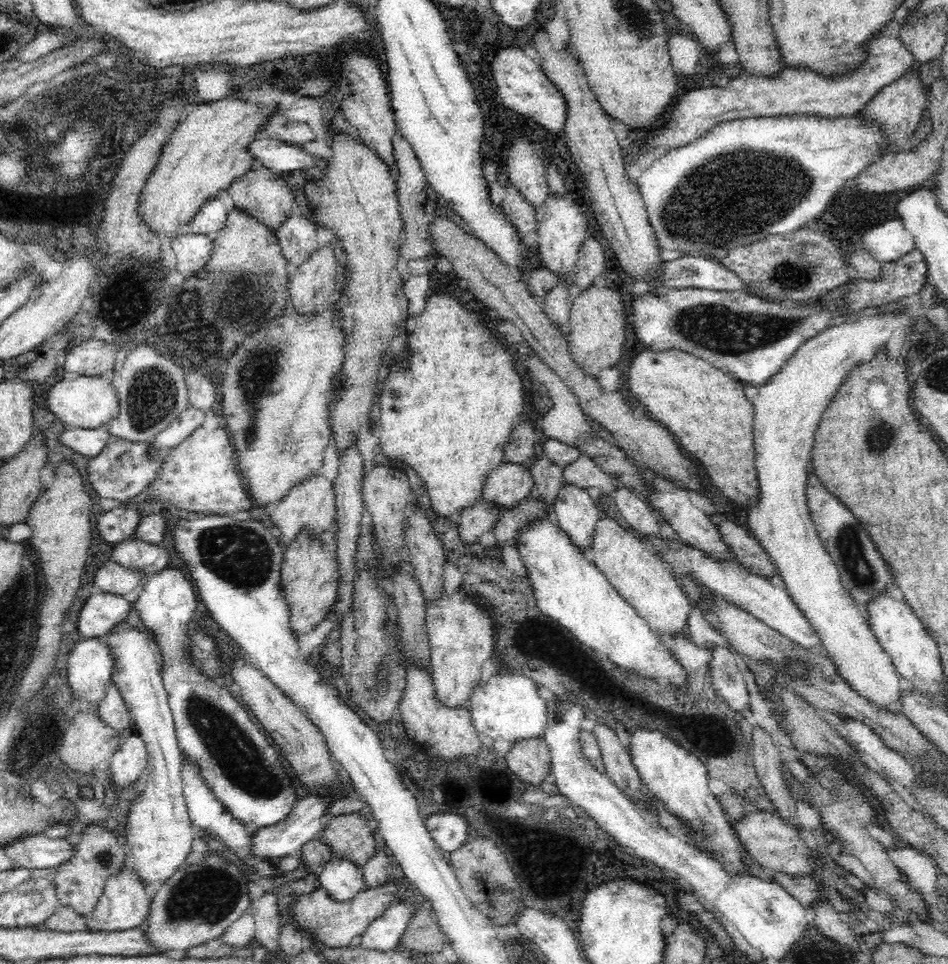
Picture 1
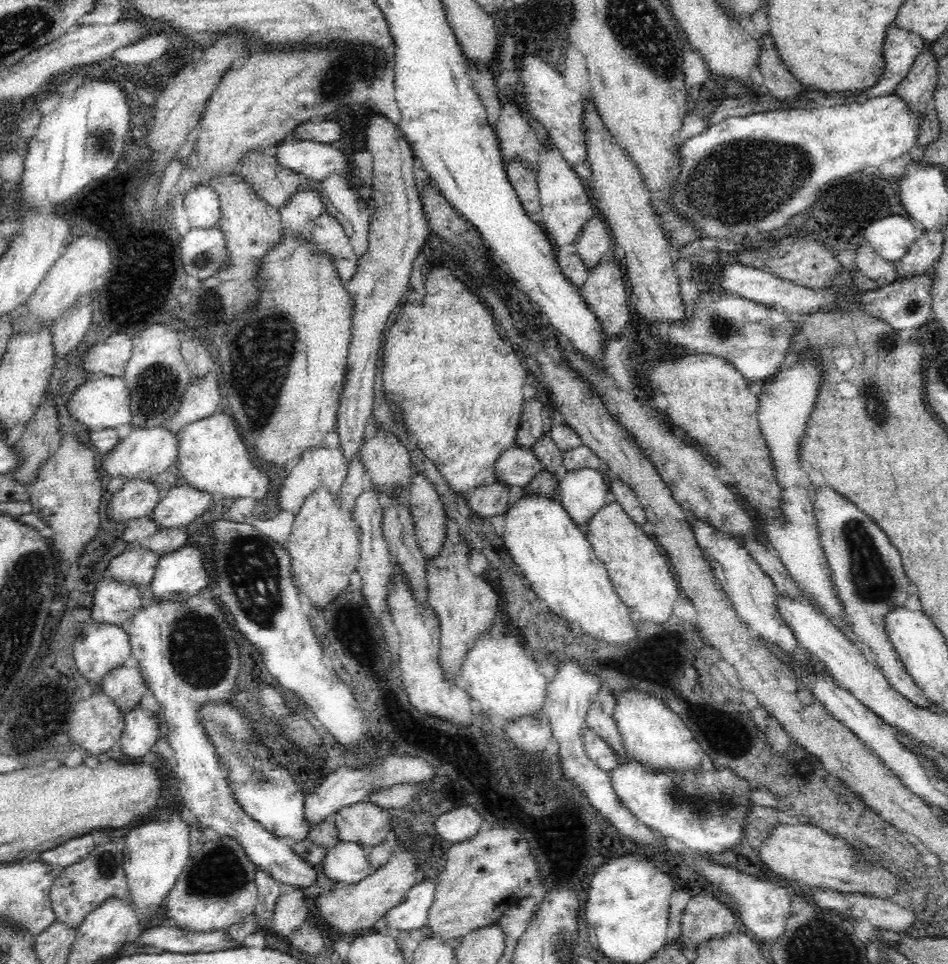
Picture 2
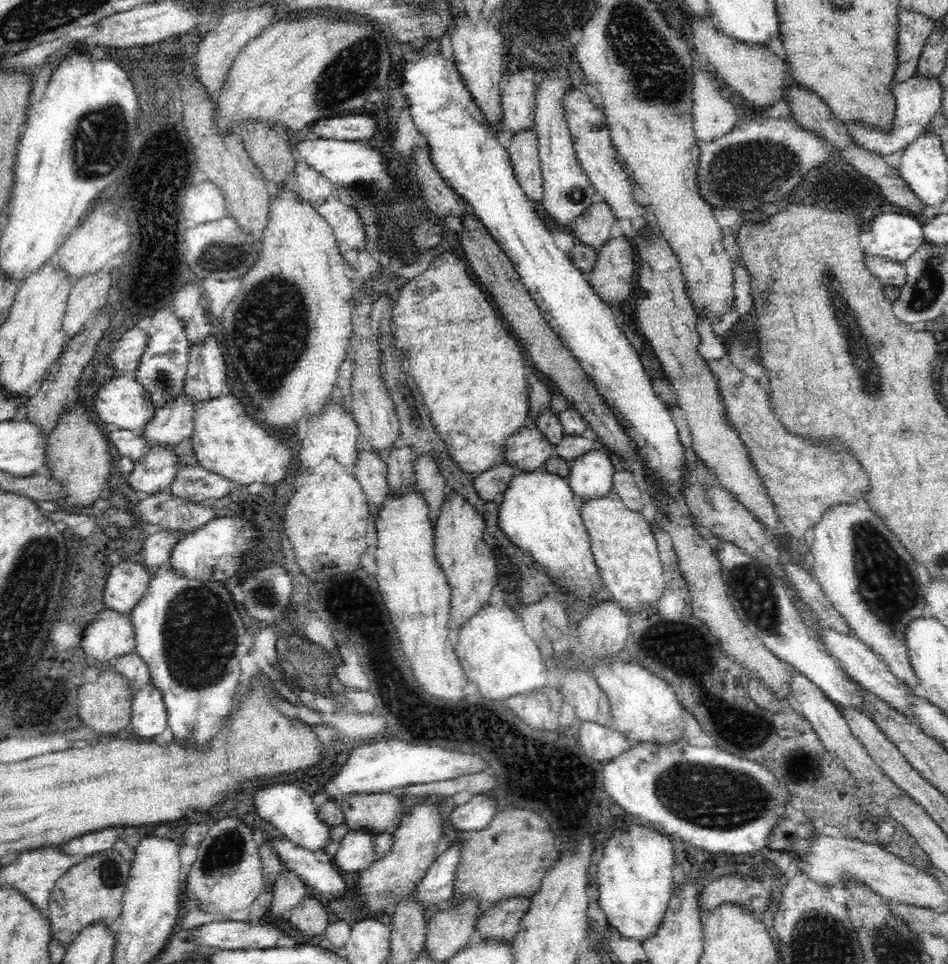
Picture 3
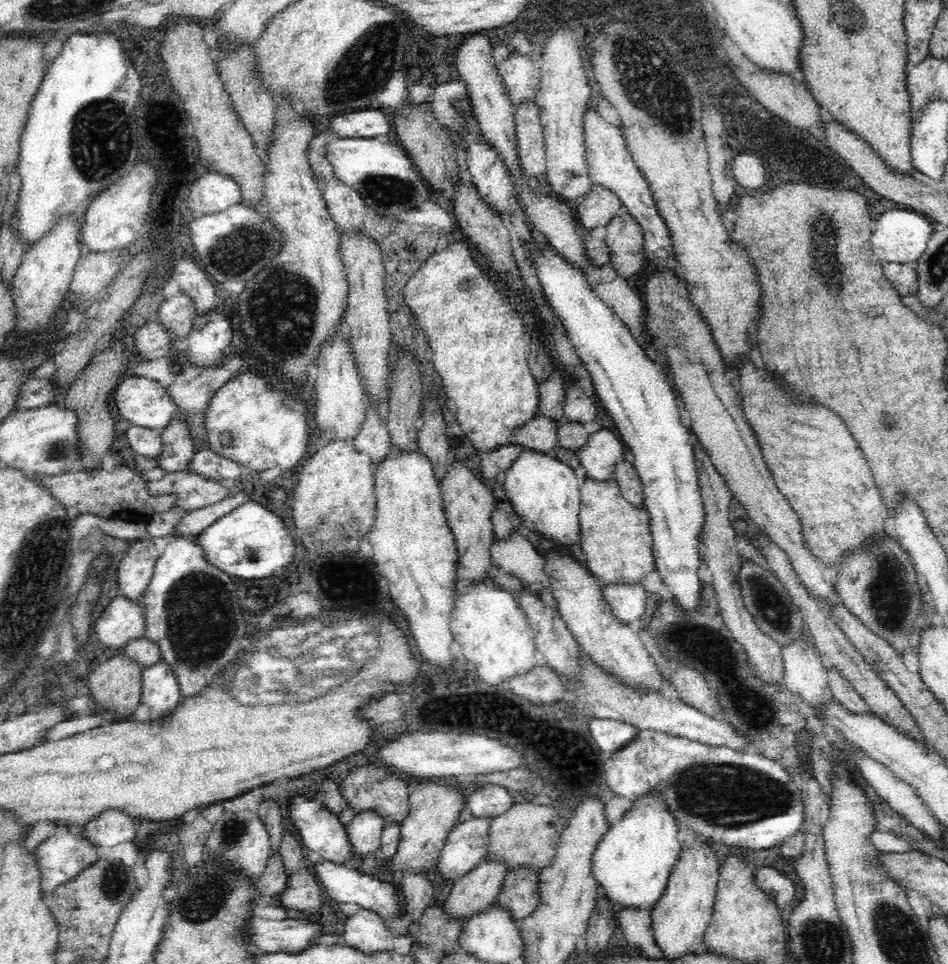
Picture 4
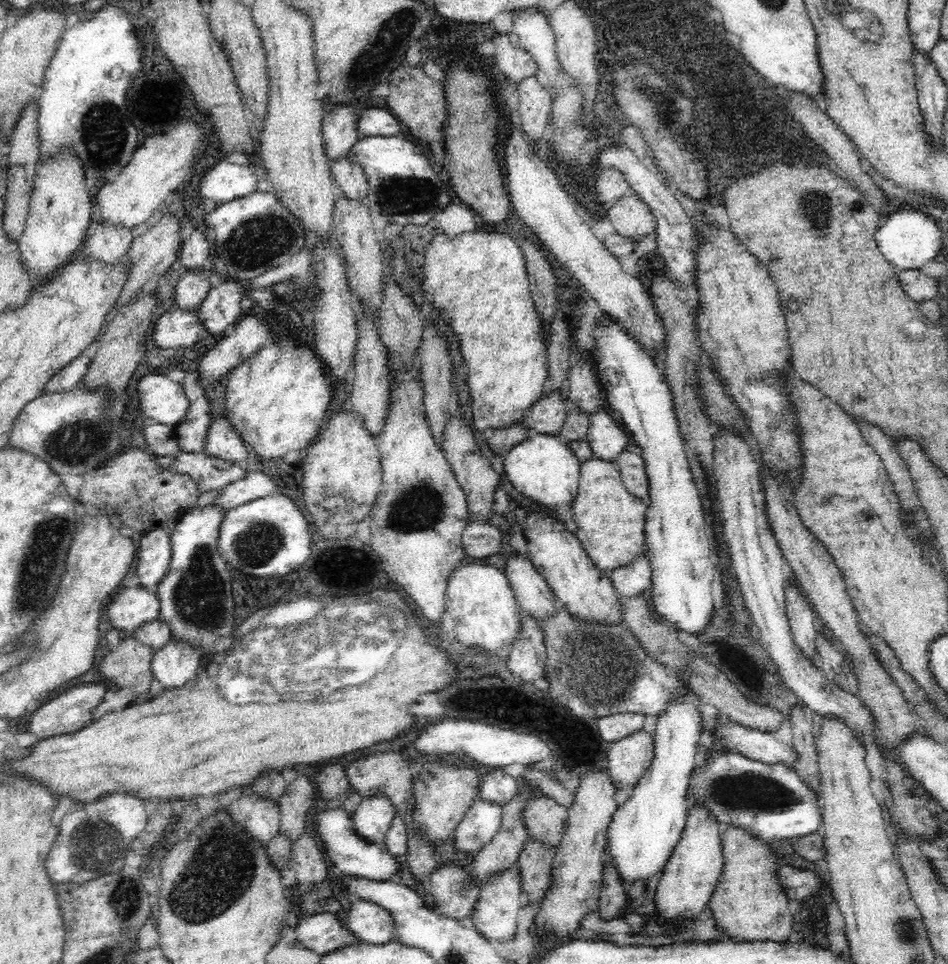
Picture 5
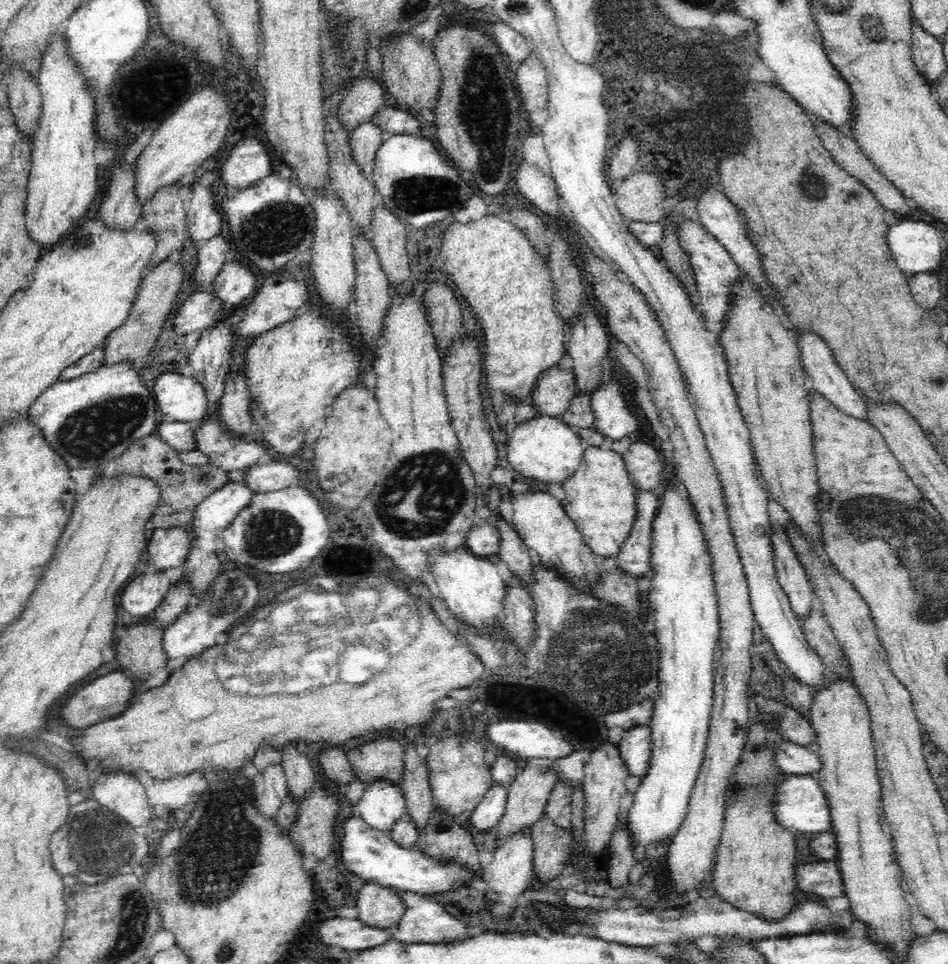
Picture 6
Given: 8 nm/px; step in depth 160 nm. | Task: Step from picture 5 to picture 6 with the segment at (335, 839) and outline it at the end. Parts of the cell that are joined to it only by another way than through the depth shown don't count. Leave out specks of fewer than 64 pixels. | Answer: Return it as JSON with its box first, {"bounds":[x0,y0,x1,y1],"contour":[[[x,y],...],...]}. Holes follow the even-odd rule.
{"bounds":[339,815,470,895],"contour":[[[357,815],[342,822],[342,840],[340,840],[339,863],[344,872],[356,874],[364,880],[391,887],[398,892],[408,890],[418,895],[432,895],[447,893],[452,888],[464,886],[470,882],[466,870],[460,870],[454,861],[438,861],[438,858],[424,856],[420,850],[406,850],[391,836],[370,828],[364,820]]]}

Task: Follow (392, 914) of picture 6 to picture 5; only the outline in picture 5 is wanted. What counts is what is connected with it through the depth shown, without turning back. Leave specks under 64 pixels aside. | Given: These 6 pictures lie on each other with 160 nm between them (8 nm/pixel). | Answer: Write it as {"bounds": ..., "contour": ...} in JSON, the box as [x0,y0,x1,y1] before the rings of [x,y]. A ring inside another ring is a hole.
{"bounds":[344,899,394,944],"contour":[[[356,899],[344,920],[346,928],[366,944],[386,944],[394,937],[393,916],[380,904]]]}

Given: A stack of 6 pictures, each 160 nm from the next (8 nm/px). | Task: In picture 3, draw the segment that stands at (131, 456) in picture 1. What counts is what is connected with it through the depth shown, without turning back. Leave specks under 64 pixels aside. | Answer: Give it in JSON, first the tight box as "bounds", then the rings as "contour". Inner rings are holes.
{"bounds":[140,392,199,450],"contour":[[[183,392],[180,393],[175,400],[159,407],[153,419],[140,431],[148,450],[156,444],[163,448],[176,448],[193,433],[194,410],[199,406],[192,403]]]}

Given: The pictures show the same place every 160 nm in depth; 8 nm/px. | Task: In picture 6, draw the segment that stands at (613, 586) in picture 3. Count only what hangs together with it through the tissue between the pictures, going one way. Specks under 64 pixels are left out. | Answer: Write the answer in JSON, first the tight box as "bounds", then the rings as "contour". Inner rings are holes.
{"bounds":[562,446,636,558],"contour":[[[587,446],[582,462],[563,485],[566,498],[562,501],[565,513],[574,521],[591,551],[604,558],[615,557],[636,520],[634,483],[628,477],[622,455],[597,446]]]}

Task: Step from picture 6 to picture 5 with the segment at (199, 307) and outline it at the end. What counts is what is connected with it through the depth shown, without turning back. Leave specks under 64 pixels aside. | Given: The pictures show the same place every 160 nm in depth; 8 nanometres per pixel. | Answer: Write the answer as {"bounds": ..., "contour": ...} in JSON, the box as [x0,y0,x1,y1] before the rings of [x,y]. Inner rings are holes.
{"bounds":[152,307,204,349],"contour":[[[173,307],[154,321],[152,342],[159,349],[190,347],[204,336],[197,311]]]}

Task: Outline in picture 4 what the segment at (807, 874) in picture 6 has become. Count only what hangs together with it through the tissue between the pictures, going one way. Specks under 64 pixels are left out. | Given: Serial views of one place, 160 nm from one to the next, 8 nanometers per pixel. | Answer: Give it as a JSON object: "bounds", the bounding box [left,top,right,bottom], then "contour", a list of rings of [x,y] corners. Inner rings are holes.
{"bounds":[754,866,798,909],"contour":[[[764,866],[764,868],[754,870],[754,873],[757,876],[758,889],[766,890],[766,893],[770,894],[778,908],[785,909],[784,906],[794,900],[798,888],[782,872]]]}

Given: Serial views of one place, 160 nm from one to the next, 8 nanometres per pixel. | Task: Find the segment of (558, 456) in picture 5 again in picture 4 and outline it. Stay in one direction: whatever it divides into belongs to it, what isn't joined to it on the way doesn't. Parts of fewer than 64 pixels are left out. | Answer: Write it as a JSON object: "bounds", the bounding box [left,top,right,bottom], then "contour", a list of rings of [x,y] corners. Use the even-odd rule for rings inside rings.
{"bounds":[503,450,581,548],"contour":[[[523,450],[506,470],[503,485],[507,492],[512,510],[520,520],[532,522],[532,530],[539,532],[542,538],[557,544],[558,548],[569,548],[580,543],[579,512],[581,509],[580,486],[576,472],[568,464],[558,460],[551,452],[534,452]]]}

